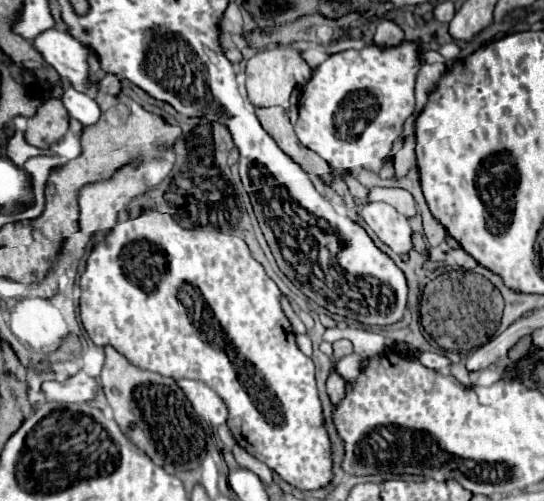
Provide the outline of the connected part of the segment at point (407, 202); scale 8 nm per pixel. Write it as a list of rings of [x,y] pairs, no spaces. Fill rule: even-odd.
[[[370,188],[368,200],[370,202],[386,200],[388,204],[392,204],[406,218],[416,214],[416,202],[414,202],[412,194],[408,190],[404,190],[404,188]]]

